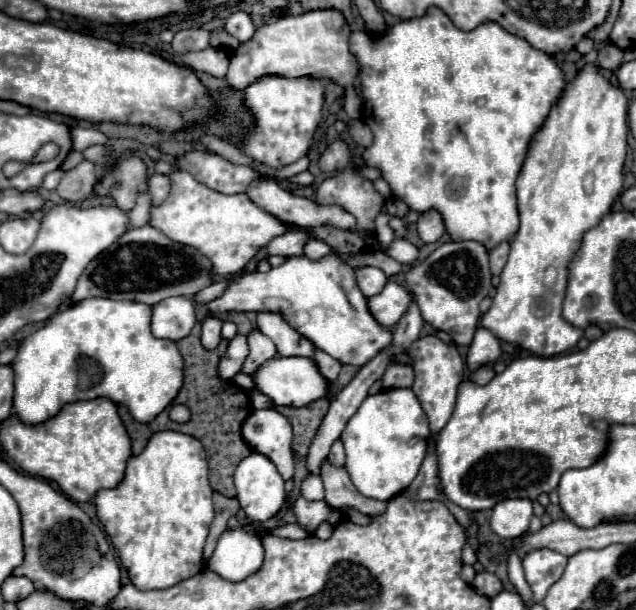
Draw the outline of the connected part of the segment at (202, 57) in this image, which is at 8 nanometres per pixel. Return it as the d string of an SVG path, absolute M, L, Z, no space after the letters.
M206 48L200 52L188 52L180 56L182 64L190 66L196 72L206 72L212 74L216 78L224 78L226 70L228 70L228 62L230 62L230 52L222 50L222 48Z

